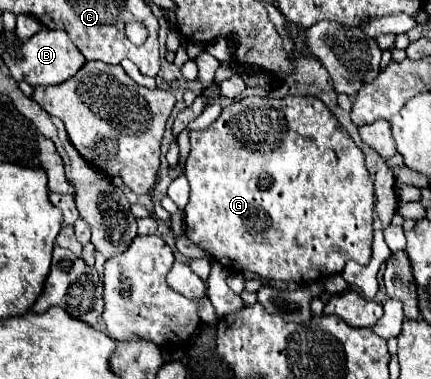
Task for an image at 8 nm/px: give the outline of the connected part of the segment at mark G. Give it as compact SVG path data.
M243 97L233 101L223 109L219 119L211 123L203 131L191 131L191 151L185 163L185 177L191 185L191 197L185 207L187 231L185 235L199 245L203 251L213 255L217 263L225 269L233 271L249 271L263 279L279 279L279 281L295 281L299 285L313 283L317 279L339 273L347 261L357 261L359 265L367 265L371 259L371 241L373 241L373 207L375 195L371 187L371 177L365 169L363 151L353 143L347 131L339 125L337 117L329 111L329 107L317 97Z

